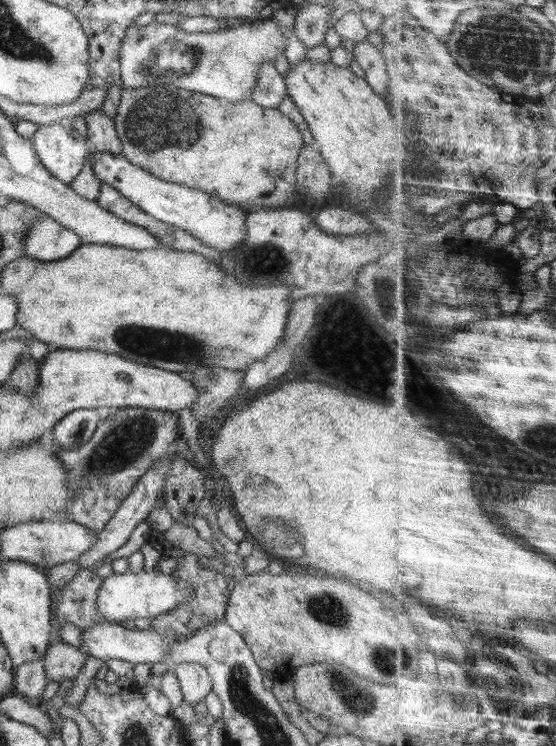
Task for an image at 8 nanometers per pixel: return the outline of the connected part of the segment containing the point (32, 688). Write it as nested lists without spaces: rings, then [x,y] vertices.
[[[41,661],[24,662],[15,666],[14,691],[23,698],[40,698],[50,680]]]

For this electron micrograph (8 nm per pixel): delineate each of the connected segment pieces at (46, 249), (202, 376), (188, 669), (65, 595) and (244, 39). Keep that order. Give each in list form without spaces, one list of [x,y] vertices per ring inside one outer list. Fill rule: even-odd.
[[[52,218],[34,220],[25,236],[26,256],[50,262],[69,257],[82,242],[73,231],[56,223]]]
[[[201,366],[185,376],[196,387],[197,399],[191,406],[191,414],[200,417],[214,416],[216,410],[226,406],[232,396],[242,388],[244,372],[217,366]]]
[[[194,662],[181,663],[173,666],[173,671],[181,688],[183,702],[193,707],[213,690],[211,676],[204,666]]]
[[[95,567],[80,568],[77,576],[69,584],[61,588],[51,586],[58,630],[62,630],[66,623],[72,623],[72,626],[76,626],[81,632],[86,632],[96,624],[108,622],[95,607],[102,581],[96,574]]]
[[[270,19],[241,23],[237,27],[216,32],[184,32],[178,25],[165,25],[156,21],[139,27],[132,24],[127,28],[120,45],[121,82],[124,88],[152,85],[172,85],[176,88],[207,94],[214,98],[238,102],[251,98],[257,81],[257,72],[263,62],[274,63],[279,50],[285,51],[282,33]]]

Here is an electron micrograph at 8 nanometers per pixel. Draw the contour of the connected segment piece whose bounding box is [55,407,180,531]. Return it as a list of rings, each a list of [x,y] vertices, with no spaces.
[[[140,407],[111,408],[108,418],[94,431],[88,442],[80,448],[70,450],[60,447],[55,455],[63,462],[68,478],[65,486],[77,492],[73,501],[63,510],[68,520],[87,526],[92,530],[101,531],[109,518],[114,515],[119,504],[133,491],[141,476],[148,472],[159,460],[170,453],[174,445],[180,442],[177,431],[177,415],[165,410],[152,410]]]

